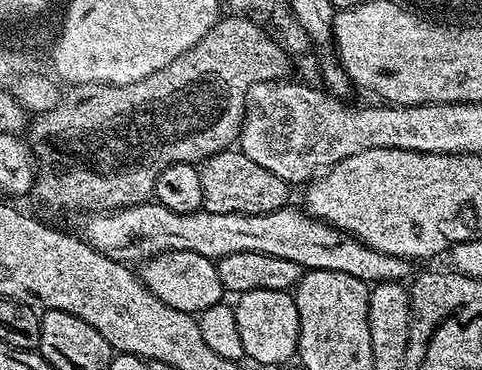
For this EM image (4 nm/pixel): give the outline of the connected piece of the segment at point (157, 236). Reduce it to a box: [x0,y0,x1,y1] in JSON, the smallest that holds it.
[79,200,410,284]

